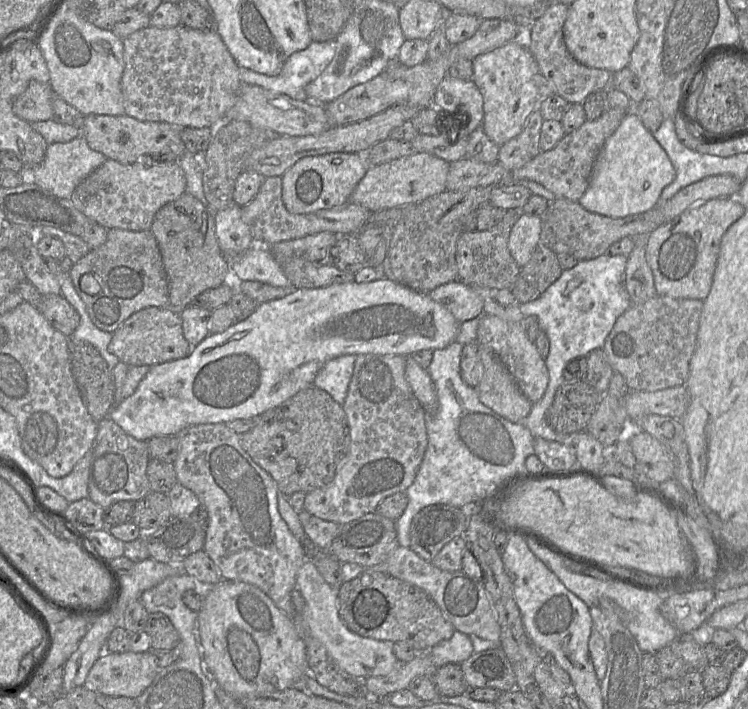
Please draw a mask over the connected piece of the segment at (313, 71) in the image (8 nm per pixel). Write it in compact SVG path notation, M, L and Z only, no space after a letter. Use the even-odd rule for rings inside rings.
M312 41L304 50L292 53L275 76L239 67L242 84L260 86L296 100L307 100L305 86L314 81L333 59L336 41Z

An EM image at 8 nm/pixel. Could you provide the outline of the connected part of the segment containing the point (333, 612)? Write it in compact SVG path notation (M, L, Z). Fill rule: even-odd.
M306 560L296 574L295 588L299 590L305 600L303 613L298 615L308 627L312 635L326 648L329 657L343 671L357 680L365 680L369 677L382 677L390 674L400 663L392 651L392 642L374 640L361 637L351 632L338 615L337 589L331 587L318 572L316 566Z

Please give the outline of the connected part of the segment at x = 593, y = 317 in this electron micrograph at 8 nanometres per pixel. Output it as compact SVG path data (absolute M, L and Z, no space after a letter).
M605 253L594 259L578 261L574 267L563 270L560 277L539 298L520 304L525 316L533 315L537 318L540 329L546 333L550 343L549 354L545 358L549 373L547 388L522 422L534 437L571 443L574 447L575 436L557 434L548 425L546 413L556 391L565 382L565 366L577 357L587 356L592 350L603 348L617 318L631 306L631 298L625 287L627 260L626 255Z

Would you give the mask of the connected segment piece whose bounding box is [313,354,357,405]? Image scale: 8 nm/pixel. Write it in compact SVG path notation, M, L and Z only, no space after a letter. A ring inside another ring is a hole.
M347 354L328 360L317 373L313 385L326 391L343 405L357 355Z

